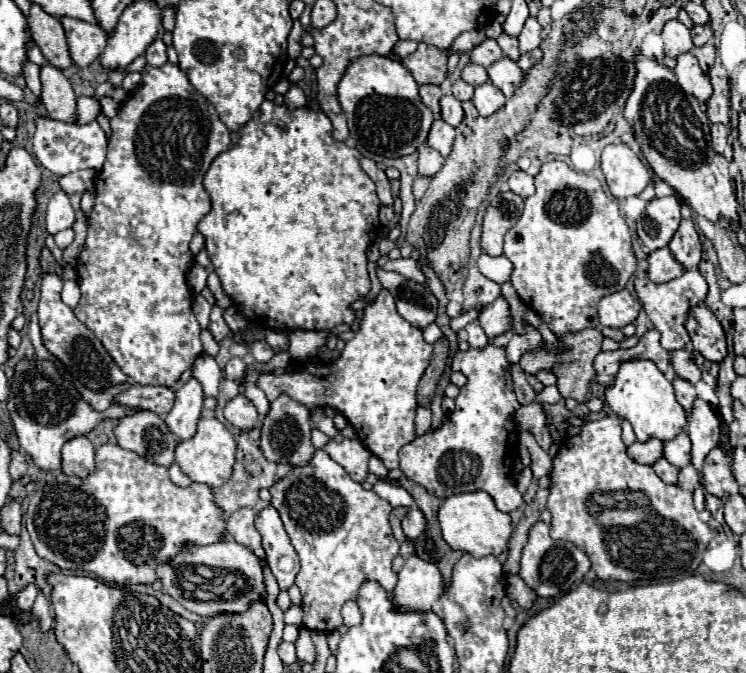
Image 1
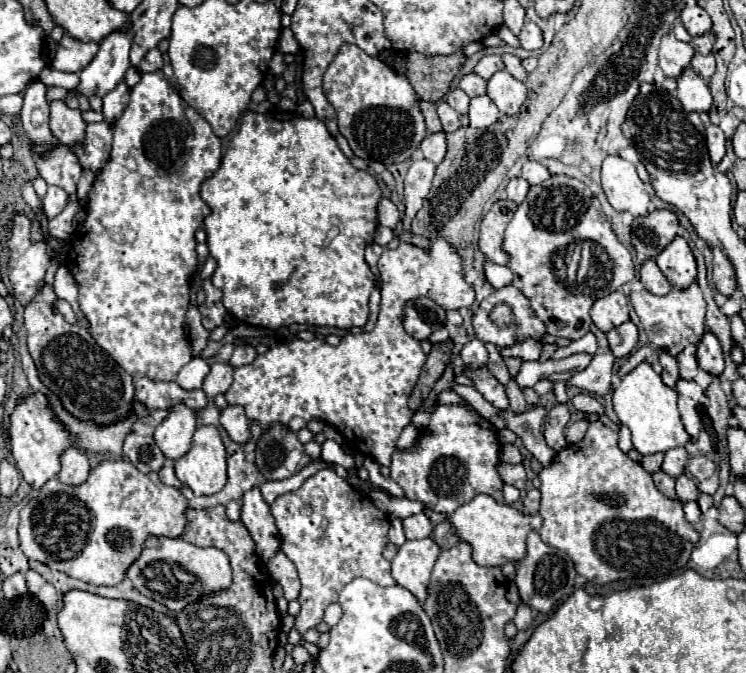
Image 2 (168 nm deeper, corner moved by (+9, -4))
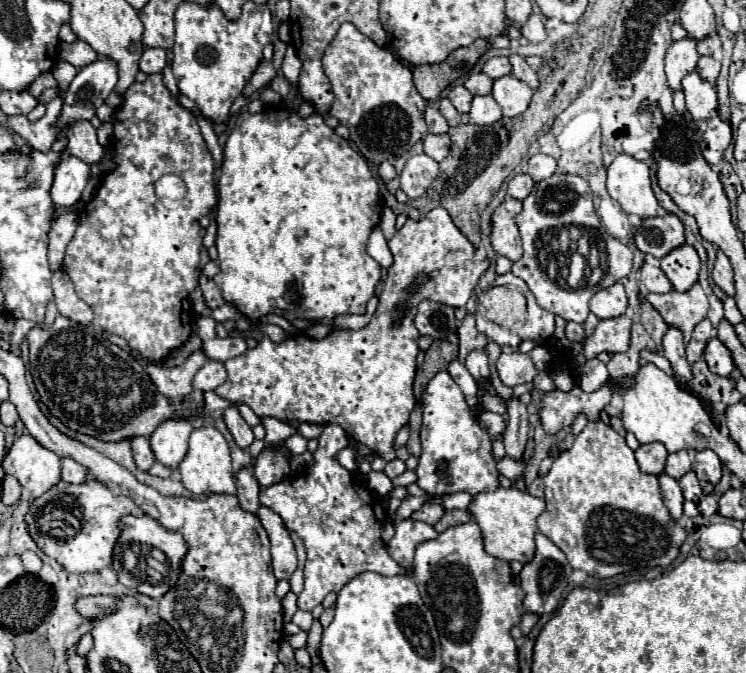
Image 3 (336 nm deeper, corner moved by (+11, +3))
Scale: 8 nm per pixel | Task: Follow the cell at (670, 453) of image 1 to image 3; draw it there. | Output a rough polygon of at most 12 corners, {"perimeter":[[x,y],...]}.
{"perimeter":[[685,449],[669,453],[665,473],[679,479],[691,471],[691,459]]}

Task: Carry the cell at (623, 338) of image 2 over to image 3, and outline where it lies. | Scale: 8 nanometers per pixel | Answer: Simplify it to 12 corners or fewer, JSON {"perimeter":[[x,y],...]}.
{"perimeter":[[627,315],[599,321],[583,341],[583,355],[629,349]]}

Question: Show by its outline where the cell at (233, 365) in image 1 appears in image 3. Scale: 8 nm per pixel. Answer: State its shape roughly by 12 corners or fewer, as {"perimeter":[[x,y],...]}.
{"perimeter":[[207,361],[193,389],[215,391],[227,381],[221,361]]}

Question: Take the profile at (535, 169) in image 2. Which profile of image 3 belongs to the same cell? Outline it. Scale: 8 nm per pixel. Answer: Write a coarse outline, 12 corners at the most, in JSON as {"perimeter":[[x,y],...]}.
{"perimeter":[[533,155],[527,173],[533,181],[551,177],[557,163],[549,155]]}

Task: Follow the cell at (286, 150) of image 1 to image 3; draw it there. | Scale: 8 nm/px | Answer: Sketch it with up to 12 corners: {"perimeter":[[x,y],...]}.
{"perimeter":[[243,111],[223,299],[363,315],[379,185],[319,113]]}

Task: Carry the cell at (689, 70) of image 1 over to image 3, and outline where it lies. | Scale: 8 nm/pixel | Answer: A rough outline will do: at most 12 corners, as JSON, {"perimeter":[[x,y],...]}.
{"perimeter":[[689,73],[683,79],[685,105],[693,121],[717,109],[715,85]]}

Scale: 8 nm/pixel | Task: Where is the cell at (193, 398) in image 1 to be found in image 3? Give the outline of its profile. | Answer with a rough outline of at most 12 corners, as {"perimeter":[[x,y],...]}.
{"perimeter":[[165,419],[151,435],[157,461],[175,469],[193,423]]}

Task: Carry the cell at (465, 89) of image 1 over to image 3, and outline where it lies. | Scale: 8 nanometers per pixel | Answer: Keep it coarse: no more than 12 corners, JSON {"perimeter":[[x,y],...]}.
{"perimeter":[[463,85],[451,87],[447,97],[459,113],[469,113],[473,95]]}

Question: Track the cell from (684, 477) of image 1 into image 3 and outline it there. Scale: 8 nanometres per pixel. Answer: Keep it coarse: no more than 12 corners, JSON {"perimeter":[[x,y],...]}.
{"perimeter":[[693,471],[679,479],[685,499],[699,501],[701,485]]}

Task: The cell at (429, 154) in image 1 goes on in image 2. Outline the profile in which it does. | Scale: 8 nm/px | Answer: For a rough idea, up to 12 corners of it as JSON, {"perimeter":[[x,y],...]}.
{"perimeter":[[413,160],[405,176],[403,230],[421,210],[433,184],[435,164]]}

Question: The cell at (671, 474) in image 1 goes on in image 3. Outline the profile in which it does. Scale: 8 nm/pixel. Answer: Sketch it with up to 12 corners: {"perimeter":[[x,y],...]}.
{"perimeter":[[663,473],[659,485],[667,509],[675,519],[683,513],[677,479]]}

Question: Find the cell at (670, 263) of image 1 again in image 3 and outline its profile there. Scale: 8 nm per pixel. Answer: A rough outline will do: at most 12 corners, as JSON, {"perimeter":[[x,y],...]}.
{"perimeter":[[643,263],[641,281],[651,293],[667,293],[671,281],[657,263]]}

